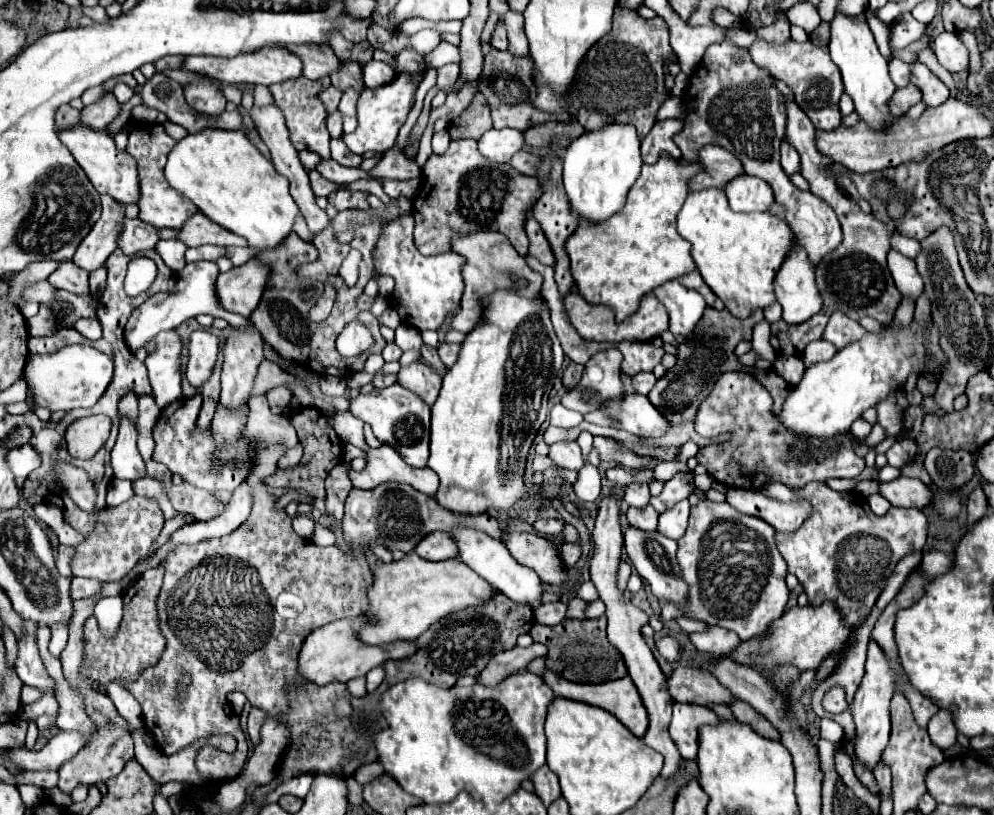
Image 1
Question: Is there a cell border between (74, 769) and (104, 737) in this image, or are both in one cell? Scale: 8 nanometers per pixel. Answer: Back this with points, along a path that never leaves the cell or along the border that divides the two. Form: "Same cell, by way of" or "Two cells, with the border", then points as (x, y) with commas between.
Same cell, by way of (89, 754)

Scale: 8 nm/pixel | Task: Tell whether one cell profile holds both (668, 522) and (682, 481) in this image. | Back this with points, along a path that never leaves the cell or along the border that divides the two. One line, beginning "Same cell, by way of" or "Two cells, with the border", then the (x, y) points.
Two cells, with the border (660, 515), (667, 510), (671, 510), (677, 502), (689, 499)

